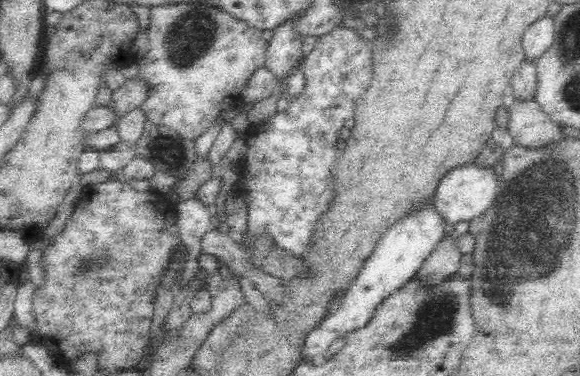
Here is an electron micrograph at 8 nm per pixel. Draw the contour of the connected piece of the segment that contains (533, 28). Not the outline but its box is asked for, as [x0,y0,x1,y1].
[521,16,554,64]

